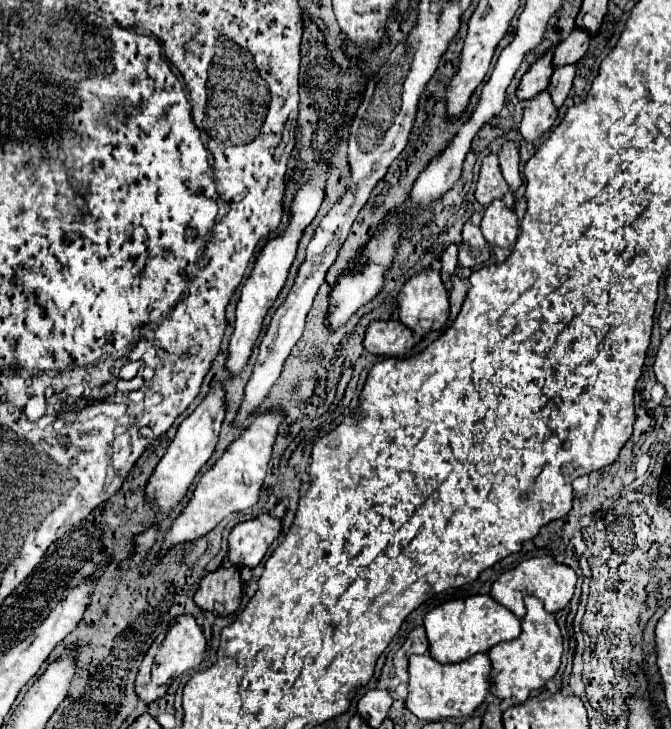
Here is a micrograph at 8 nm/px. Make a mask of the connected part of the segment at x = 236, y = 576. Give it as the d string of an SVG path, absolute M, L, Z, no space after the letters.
M218 567L208 573L198 587L194 597L196 605L214 615L230 615L240 607L242 599L242 577L238 567Z

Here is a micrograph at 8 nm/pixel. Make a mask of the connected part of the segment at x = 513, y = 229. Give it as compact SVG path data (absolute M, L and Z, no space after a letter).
M492 201L482 217L482 235L490 247L512 249L518 239L516 213L502 201Z

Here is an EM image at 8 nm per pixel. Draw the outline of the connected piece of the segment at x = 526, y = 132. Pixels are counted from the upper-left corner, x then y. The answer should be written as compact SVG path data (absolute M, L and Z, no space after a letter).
M542 91L534 99L524 103L524 117L520 123L520 133L526 141L538 141L544 133L550 131L558 117L556 107L552 105L550 93Z

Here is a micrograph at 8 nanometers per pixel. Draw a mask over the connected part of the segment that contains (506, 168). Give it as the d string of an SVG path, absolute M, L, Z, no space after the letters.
M512 141L504 143L500 153L500 169L502 169L502 175L506 179L506 183L510 185L512 191L516 191L520 185L522 185L522 177L520 177L520 159L518 159L518 149L514 147Z

